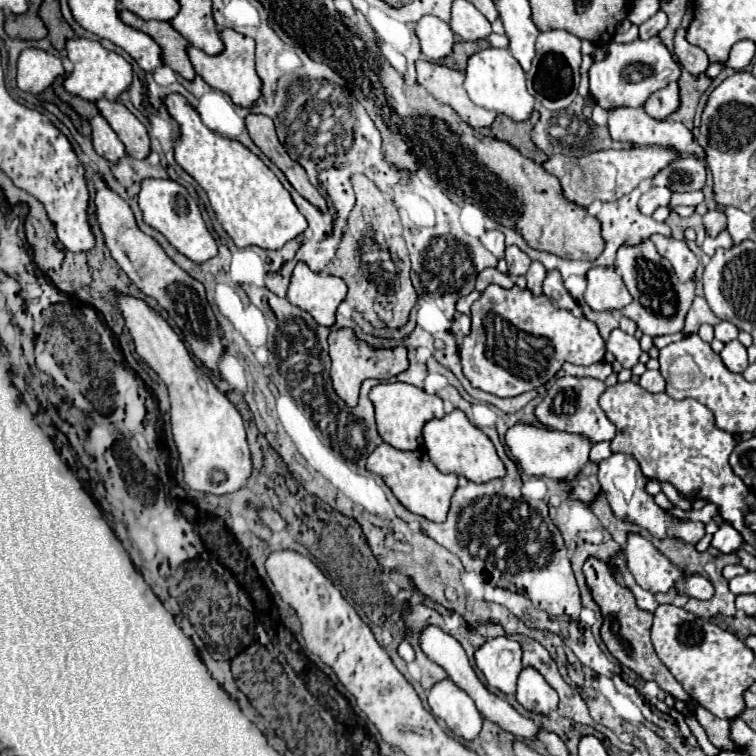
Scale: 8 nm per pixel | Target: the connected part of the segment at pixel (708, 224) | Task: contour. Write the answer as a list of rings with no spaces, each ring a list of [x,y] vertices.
[[[712,209],[704,215],[704,227],[710,235],[718,235],[722,229],[726,229],[726,215],[718,209]]]

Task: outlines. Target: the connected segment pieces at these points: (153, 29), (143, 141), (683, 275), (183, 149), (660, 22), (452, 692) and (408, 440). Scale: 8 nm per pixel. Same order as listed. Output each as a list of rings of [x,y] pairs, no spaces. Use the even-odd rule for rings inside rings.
[[[122,9],[118,15],[126,25],[130,25],[142,33],[148,33],[160,45],[160,49],[162,49],[160,59],[164,65],[168,65],[172,71],[176,71],[178,75],[182,75],[188,81],[194,79],[196,73],[194,73],[194,67],[186,55],[188,41],[170,23],[166,23],[166,21],[144,21],[126,9]]]
[[[100,99],[96,101],[100,115],[112,125],[114,133],[126,147],[126,153],[134,159],[144,159],[150,153],[150,137],[146,127],[118,101]]]
[[[660,233],[652,235],[650,241],[656,245],[658,253],[672,263],[680,281],[686,281],[686,279],[694,277],[694,271],[698,267],[698,259],[688,249],[686,241],[678,241],[674,237],[666,237],[666,235],[660,235]]]
[[[166,95],[164,105],[170,117],[180,125],[180,141],[174,149],[176,163],[208,193],[218,221],[236,243],[236,247],[256,245],[262,249],[282,249],[286,241],[294,239],[308,227],[290,193],[258,155],[254,155],[236,139],[212,133],[200,121],[198,111],[182,95]]]
[[[658,11],[656,15],[652,15],[648,21],[644,21],[640,25],[640,39],[650,39],[650,37],[658,35],[664,27],[666,27],[666,15],[662,11]]]
[[[452,679],[434,683],[428,691],[428,705],[452,733],[468,741],[480,733],[482,715],[478,713],[474,701]]]
[[[386,381],[386,383],[374,385],[370,389],[370,401],[374,403],[374,409],[376,409],[376,425],[378,425],[380,437],[396,449],[422,449],[424,423],[434,417],[438,419],[444,417],[444,405],[440,397],[400,381],[394,381],[394,383]]]

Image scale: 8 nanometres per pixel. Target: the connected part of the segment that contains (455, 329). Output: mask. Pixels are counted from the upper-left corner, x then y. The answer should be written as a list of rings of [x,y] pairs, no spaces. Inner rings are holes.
[[[456,313],[454,321],[452,321],[452,333],[460,339],[460,337],[468,335],[468,331],[470,331],[470,317],[462,315],[462,313]]]

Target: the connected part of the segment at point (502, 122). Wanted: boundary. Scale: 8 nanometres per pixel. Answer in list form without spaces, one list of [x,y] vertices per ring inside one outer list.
[[[536,111],[532,113],[532,117],[530,117],[528,121],[522,121],[522,123],[512,121],[512,119],[508,119],[506,115],[498,115],[496,121],[494,121],[490,127],[480,129],[480,133],[482,133],[482,135],[496,137],[496,139],[504,139],[504,141],[508,141],[510,145],[514,145],[522,155],[534,159],[536,163],[542,163],[542,161],[546,159],[546,155],[544,155],[544,151],[540,151],[540,149],[532,143],[532,139],[530,139],[530,131],[532,131],[536,119],[538,119],[538,113],[536,113]]]

